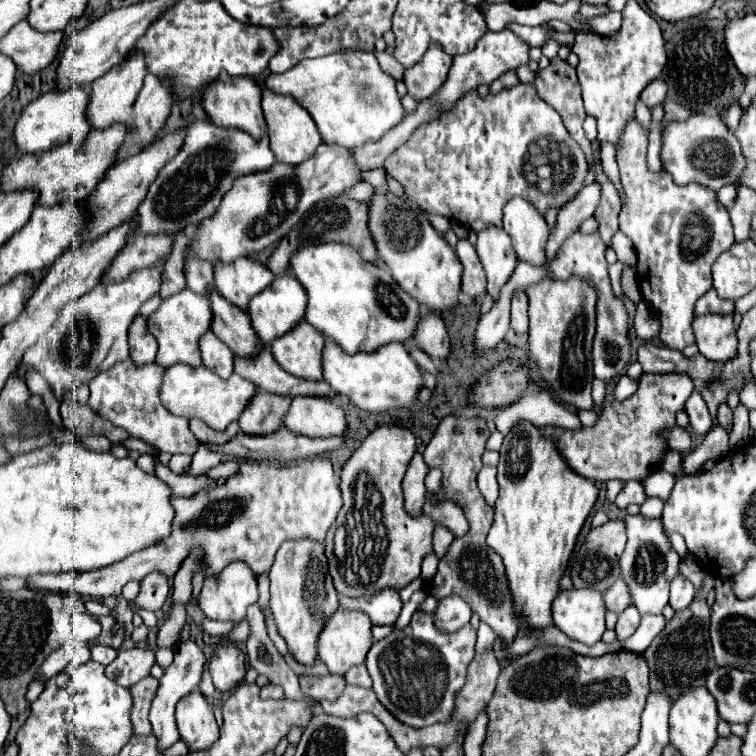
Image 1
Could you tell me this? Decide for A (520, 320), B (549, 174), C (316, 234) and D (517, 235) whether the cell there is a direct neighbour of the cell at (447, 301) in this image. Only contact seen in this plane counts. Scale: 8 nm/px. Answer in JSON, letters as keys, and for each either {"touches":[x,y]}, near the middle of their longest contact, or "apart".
{"A":"apart","B":{"touches":[416,204]},"C":{"touches":[370,233]},"D":"apart"}

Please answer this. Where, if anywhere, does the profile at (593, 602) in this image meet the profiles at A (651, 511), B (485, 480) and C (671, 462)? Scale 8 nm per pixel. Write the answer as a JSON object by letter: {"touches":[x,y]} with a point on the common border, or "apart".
{"A":"apart","B":"apart","C":"apart"}

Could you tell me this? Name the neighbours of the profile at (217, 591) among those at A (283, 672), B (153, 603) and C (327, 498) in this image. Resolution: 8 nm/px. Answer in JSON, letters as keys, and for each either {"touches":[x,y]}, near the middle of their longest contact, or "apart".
{"A":{"touches":[247,608]},"B":"apart","C":{"touches":[234,561]}}

